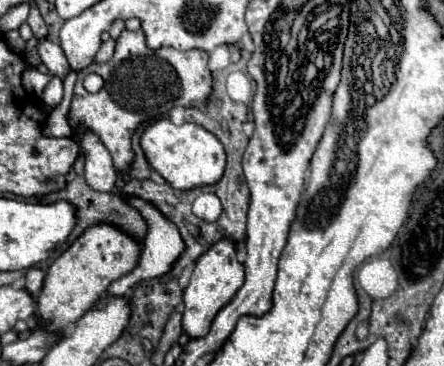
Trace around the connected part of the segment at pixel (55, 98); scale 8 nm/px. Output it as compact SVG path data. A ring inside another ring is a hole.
M52 76L50 84L48 84L48 86L44 88L44 92L42 92L42 100L44 100L50 108L54 108L54 106L60 104L60 100L62 100L62 80L60 80L60 78Z

